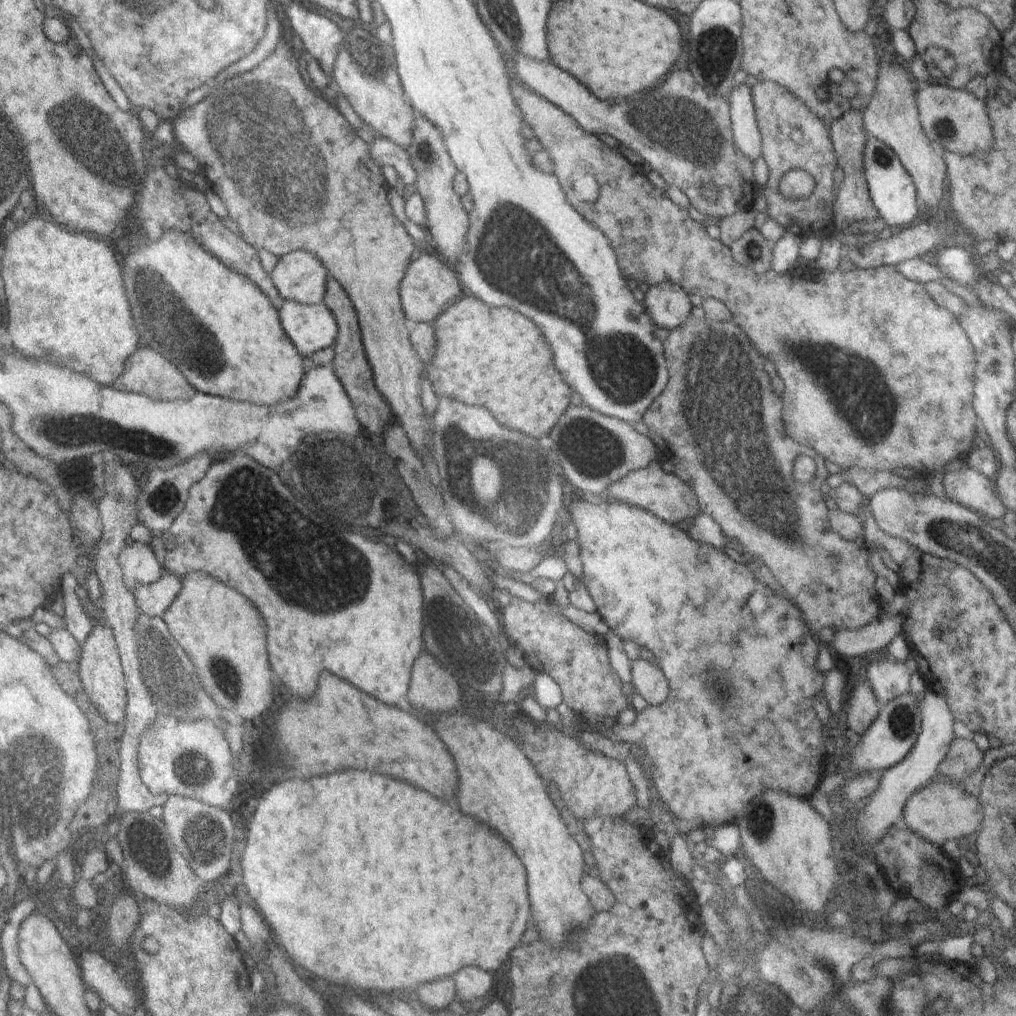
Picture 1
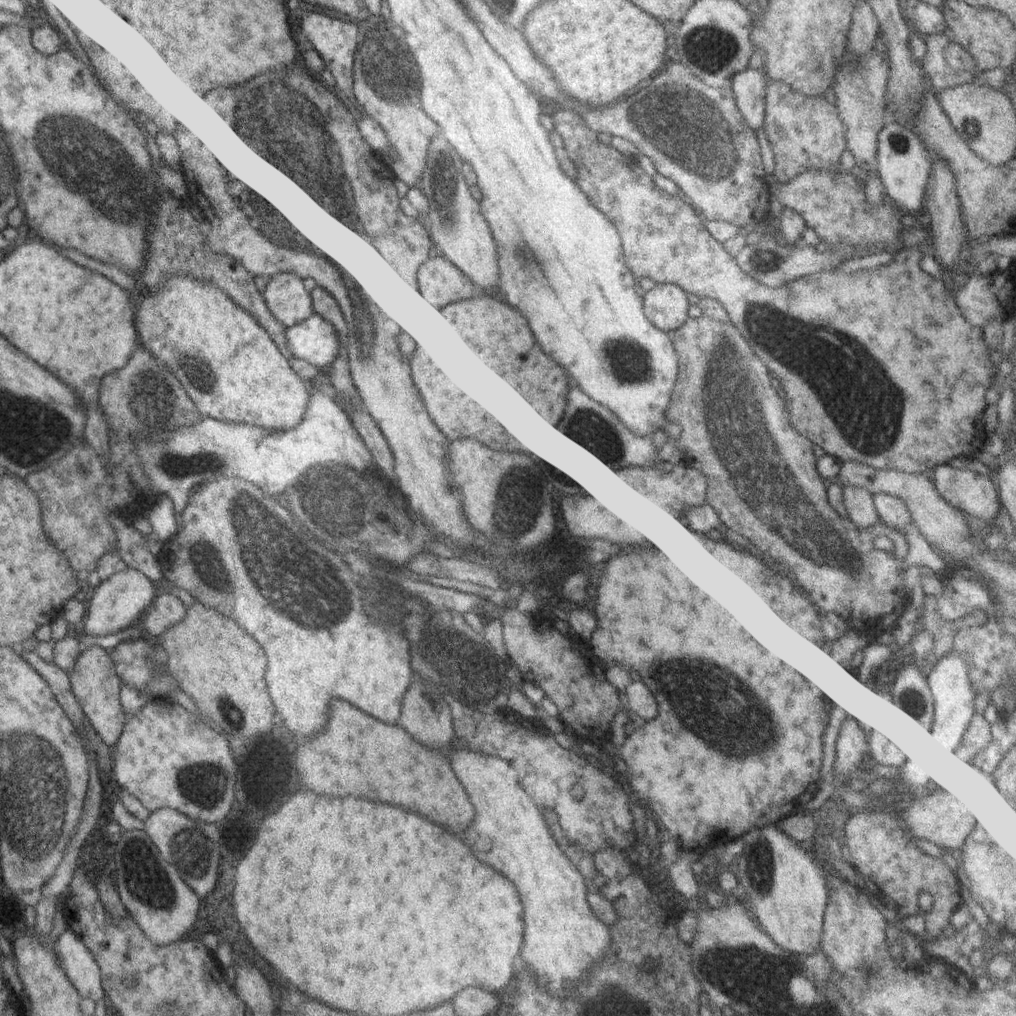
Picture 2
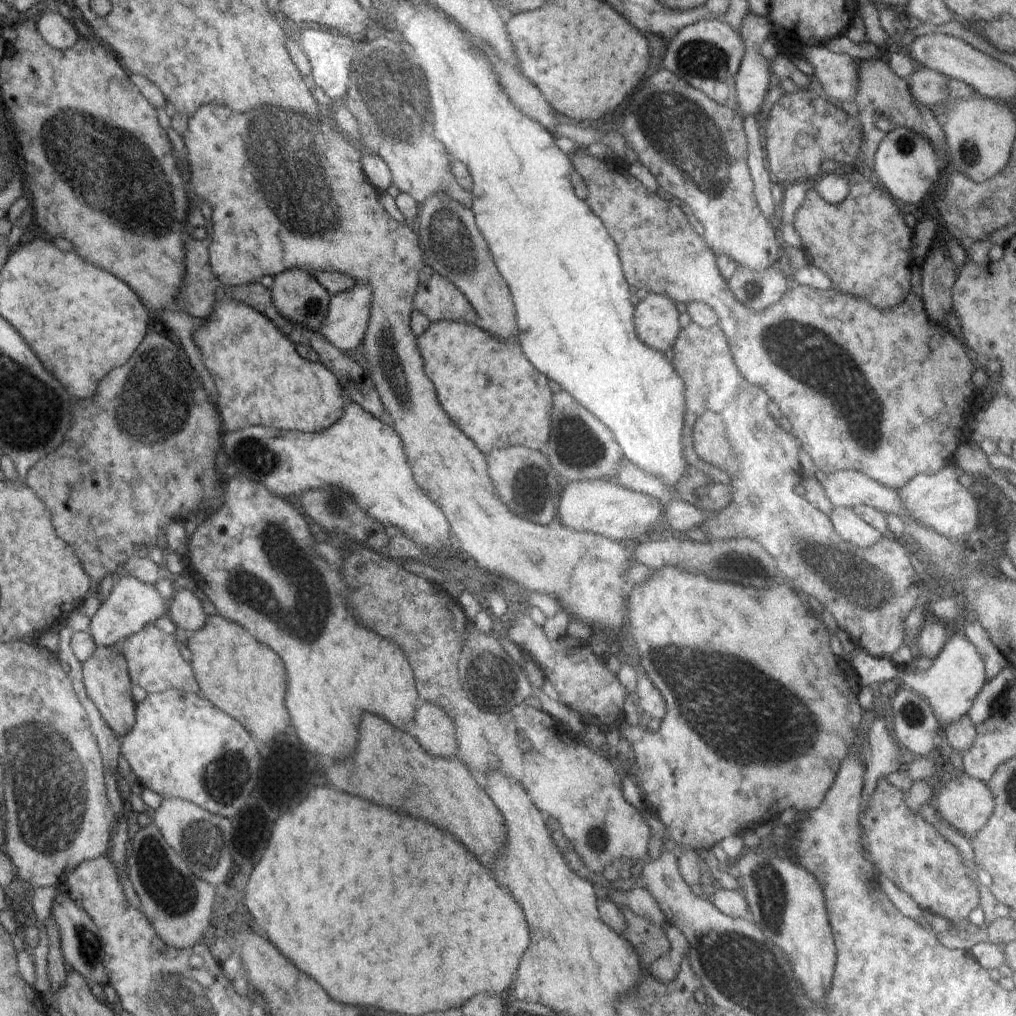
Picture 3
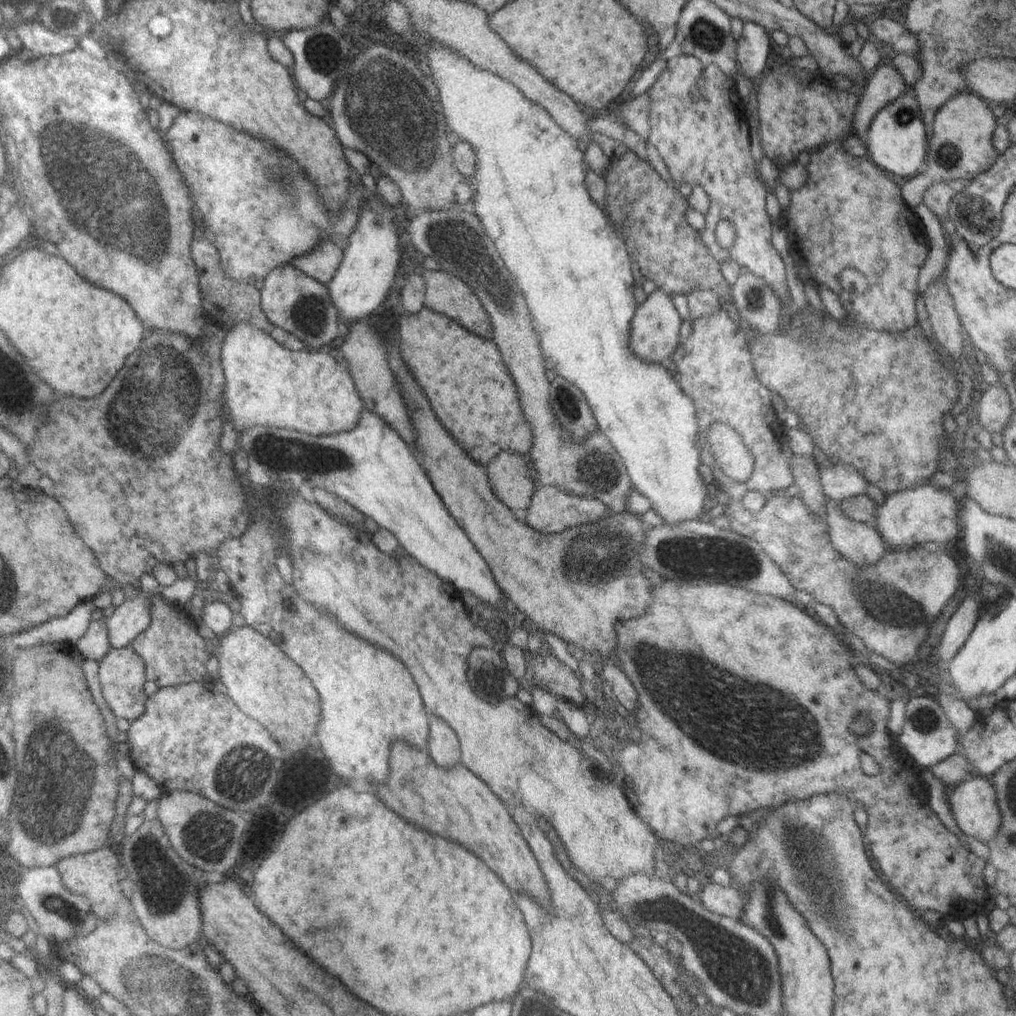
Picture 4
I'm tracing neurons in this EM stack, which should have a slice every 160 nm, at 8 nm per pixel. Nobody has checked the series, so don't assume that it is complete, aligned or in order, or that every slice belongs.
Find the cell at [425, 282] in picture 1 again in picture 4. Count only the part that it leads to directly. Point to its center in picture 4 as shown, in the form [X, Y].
[447, 293]

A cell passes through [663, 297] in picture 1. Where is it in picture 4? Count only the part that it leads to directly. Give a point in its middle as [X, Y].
[655, 329]

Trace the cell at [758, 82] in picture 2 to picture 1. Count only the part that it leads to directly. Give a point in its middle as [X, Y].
[746, 133]

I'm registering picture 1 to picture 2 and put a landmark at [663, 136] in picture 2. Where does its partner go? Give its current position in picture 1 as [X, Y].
[659, 140]

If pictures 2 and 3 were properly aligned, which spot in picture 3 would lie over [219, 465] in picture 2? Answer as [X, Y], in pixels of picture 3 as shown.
[229, 454]

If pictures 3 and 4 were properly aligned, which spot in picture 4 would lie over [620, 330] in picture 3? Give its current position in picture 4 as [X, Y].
[623, 327]

